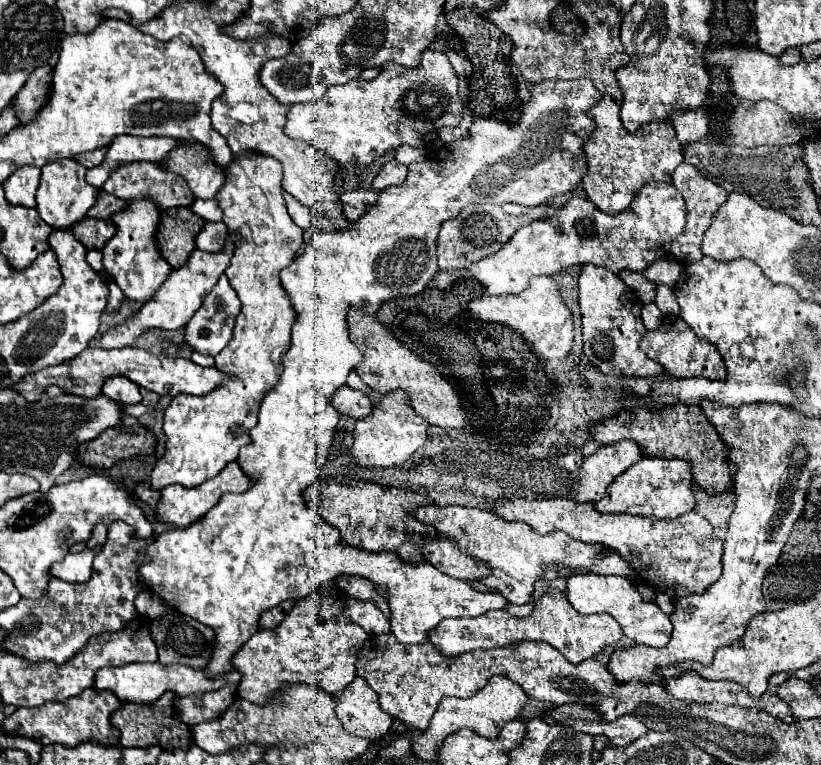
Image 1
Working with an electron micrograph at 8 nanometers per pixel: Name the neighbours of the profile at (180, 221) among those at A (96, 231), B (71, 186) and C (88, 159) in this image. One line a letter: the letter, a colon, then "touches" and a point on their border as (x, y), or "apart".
A: apart
B: apart
C: apart

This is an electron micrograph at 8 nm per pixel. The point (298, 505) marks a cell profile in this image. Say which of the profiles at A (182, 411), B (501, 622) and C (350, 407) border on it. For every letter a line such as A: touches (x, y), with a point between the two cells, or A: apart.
A: touches (281, 356)
B: touches (462, 617)
C: touches (331, 400)

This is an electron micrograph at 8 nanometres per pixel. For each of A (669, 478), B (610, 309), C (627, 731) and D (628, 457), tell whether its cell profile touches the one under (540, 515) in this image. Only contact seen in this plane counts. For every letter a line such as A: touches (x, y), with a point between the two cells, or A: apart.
A: touches (640, 515)
B: apart
C: apart
D: touches (582, 501)

